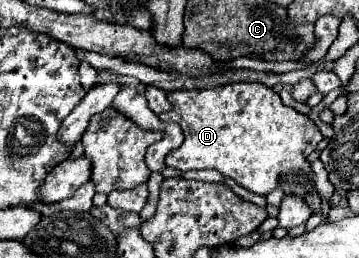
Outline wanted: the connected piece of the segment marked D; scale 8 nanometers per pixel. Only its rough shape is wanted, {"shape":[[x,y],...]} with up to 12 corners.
{"shape":[[263,83],[169,91],[167,165],[313,189],[319,127]]}

